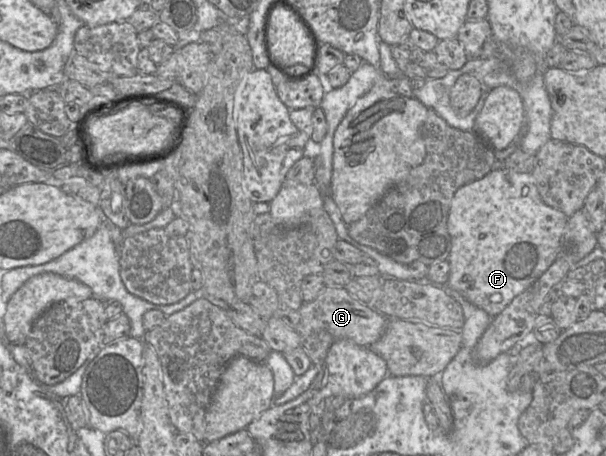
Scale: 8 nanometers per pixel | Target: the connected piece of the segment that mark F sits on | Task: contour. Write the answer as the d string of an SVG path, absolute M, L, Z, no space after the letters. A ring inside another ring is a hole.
M495 166L483 178L460 187L452 199L447 220L451 238L447 260L450 264L448 287L491 317L497 316L558 257L566 222L567 217L563 212L542 201L531 174Z

